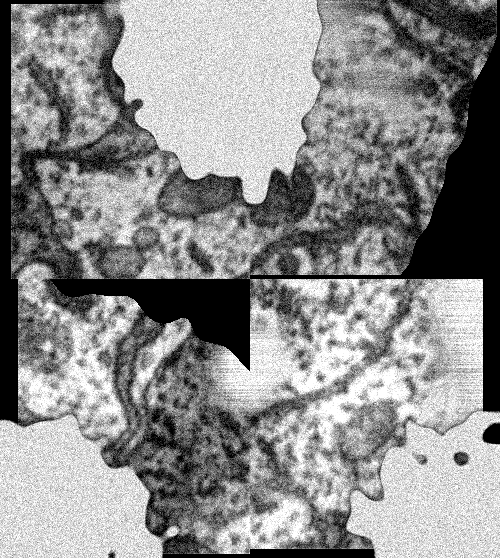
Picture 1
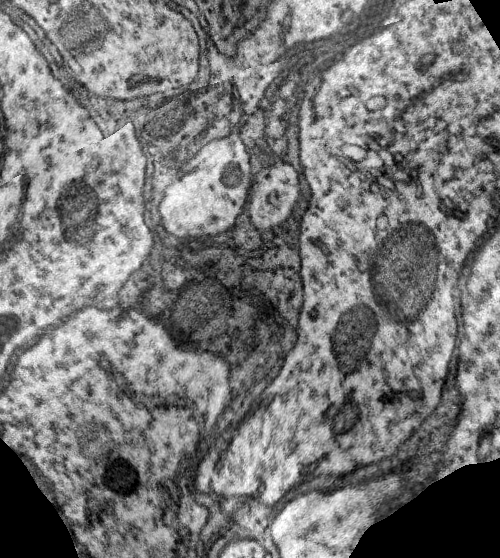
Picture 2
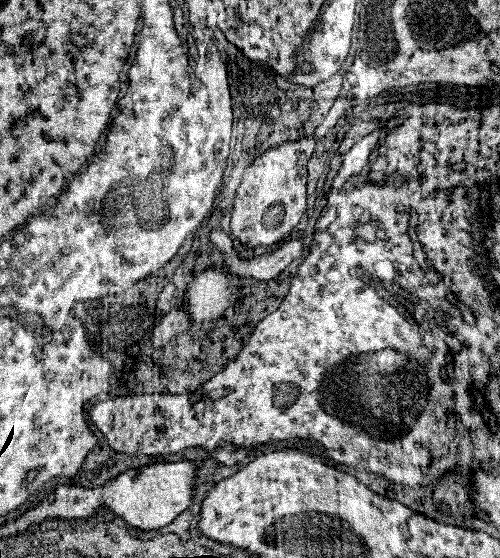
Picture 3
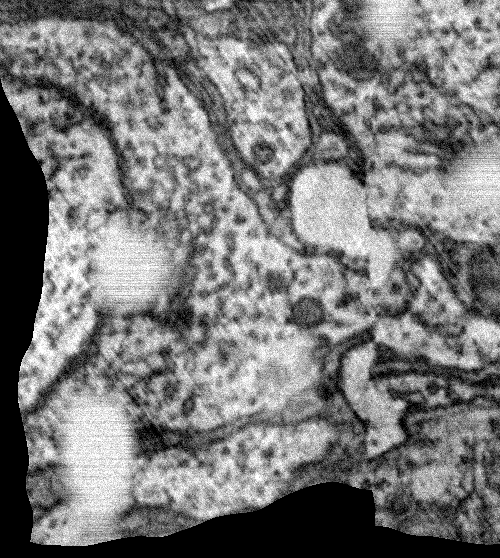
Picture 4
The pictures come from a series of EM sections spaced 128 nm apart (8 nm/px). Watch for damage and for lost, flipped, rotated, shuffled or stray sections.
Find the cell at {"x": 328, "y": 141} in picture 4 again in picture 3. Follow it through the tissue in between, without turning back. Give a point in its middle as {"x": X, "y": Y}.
{"x": 266, "y": 268}

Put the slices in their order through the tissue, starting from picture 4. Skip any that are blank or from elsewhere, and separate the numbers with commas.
4, 3, 2, 1

